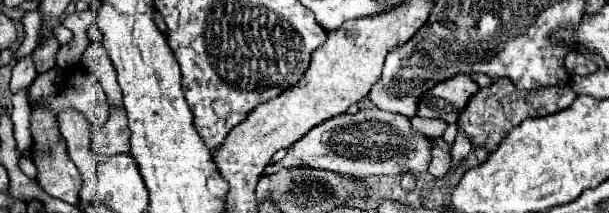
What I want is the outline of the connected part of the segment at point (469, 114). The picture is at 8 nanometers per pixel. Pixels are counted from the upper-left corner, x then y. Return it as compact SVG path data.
M496 78L490 88L482 88L466 106L458 124L466 132L472 146L482 146L490 154L496 152L500 142L526 118L540 118L560 110L566 110L574 102L576 94L570 86L548 86L548 90L518 90L508 78Z

